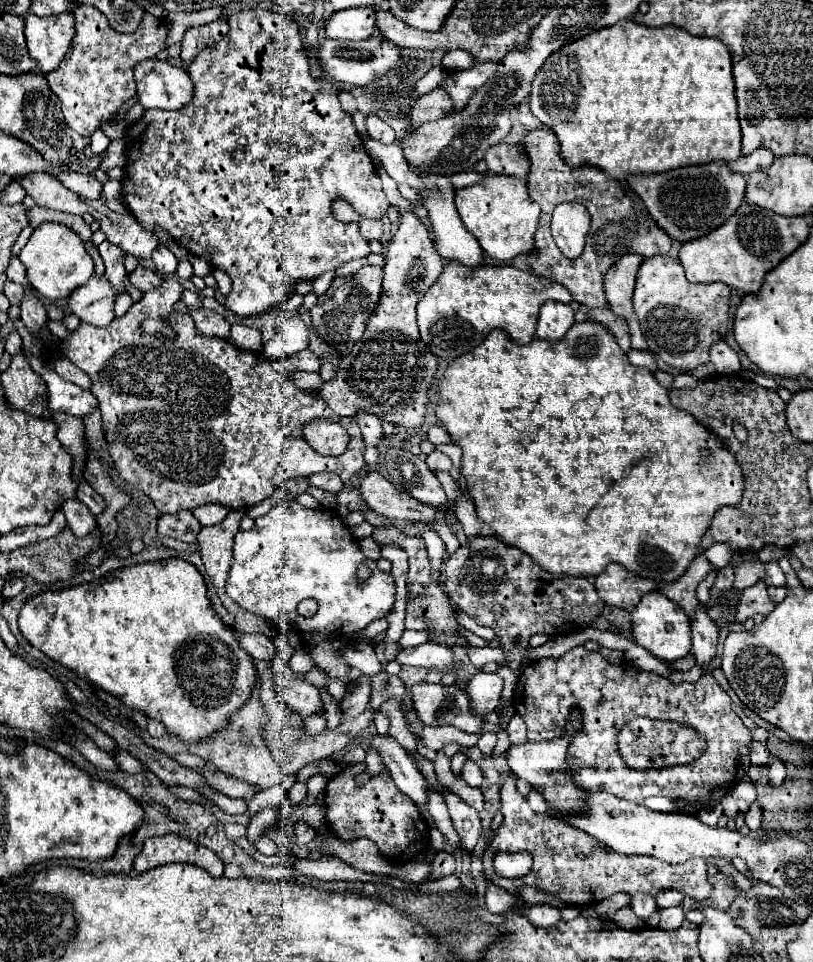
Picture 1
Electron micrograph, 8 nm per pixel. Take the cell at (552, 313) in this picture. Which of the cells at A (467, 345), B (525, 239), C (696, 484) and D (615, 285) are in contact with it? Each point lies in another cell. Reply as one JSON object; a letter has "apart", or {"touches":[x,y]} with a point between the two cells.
{"A":{"touches":[539,311]},"B":"apart","C":{"touches":[557,339]},"D":"apart"}

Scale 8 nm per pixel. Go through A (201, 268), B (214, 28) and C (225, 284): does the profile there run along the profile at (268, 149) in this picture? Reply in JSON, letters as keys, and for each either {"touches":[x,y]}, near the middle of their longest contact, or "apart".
{"A":{"touches":[202,258]},"B":{"touches":[211,46]},"C":{"touches":[229,278]}}

